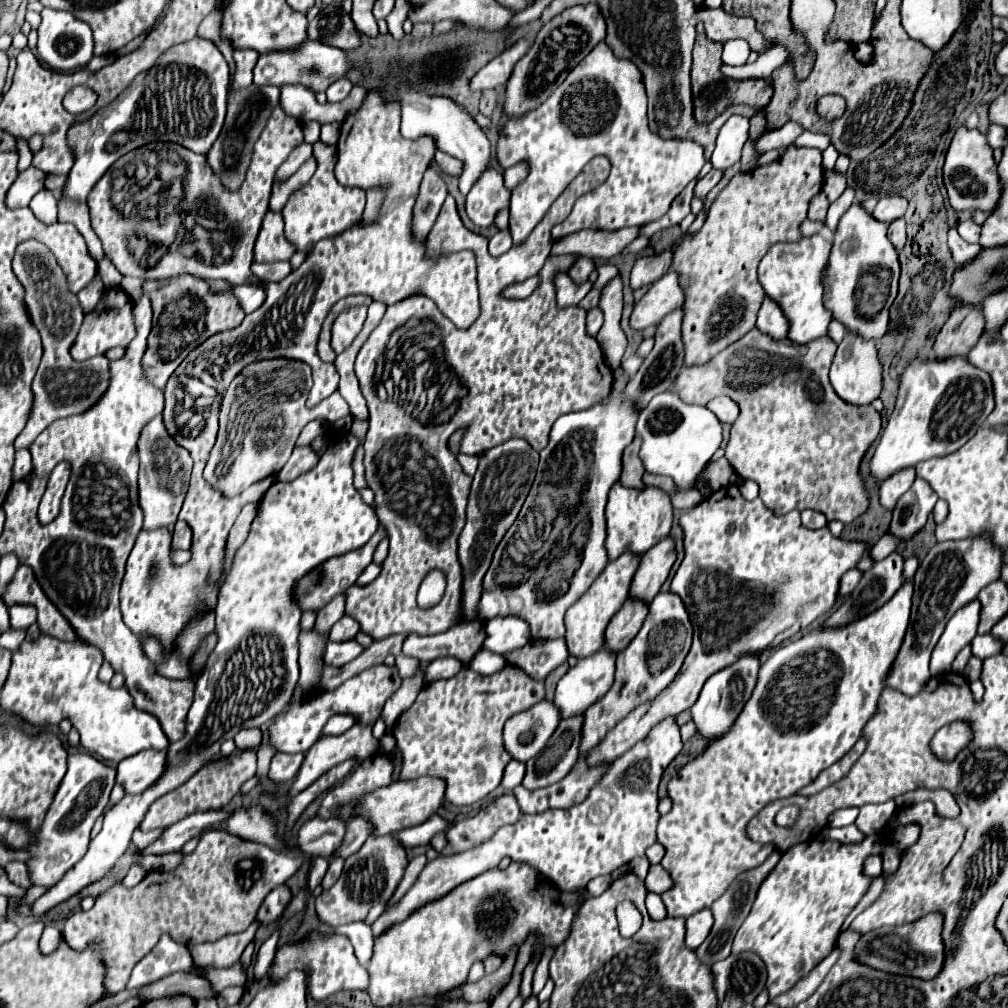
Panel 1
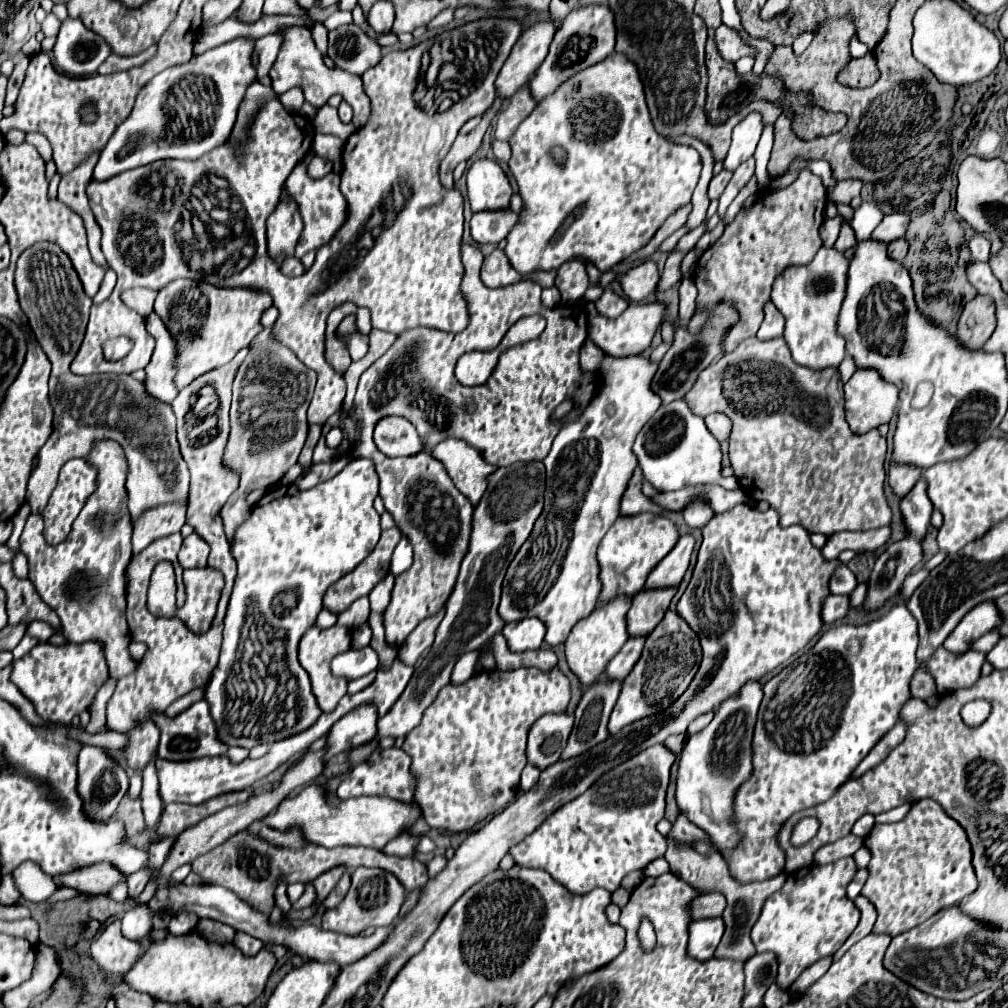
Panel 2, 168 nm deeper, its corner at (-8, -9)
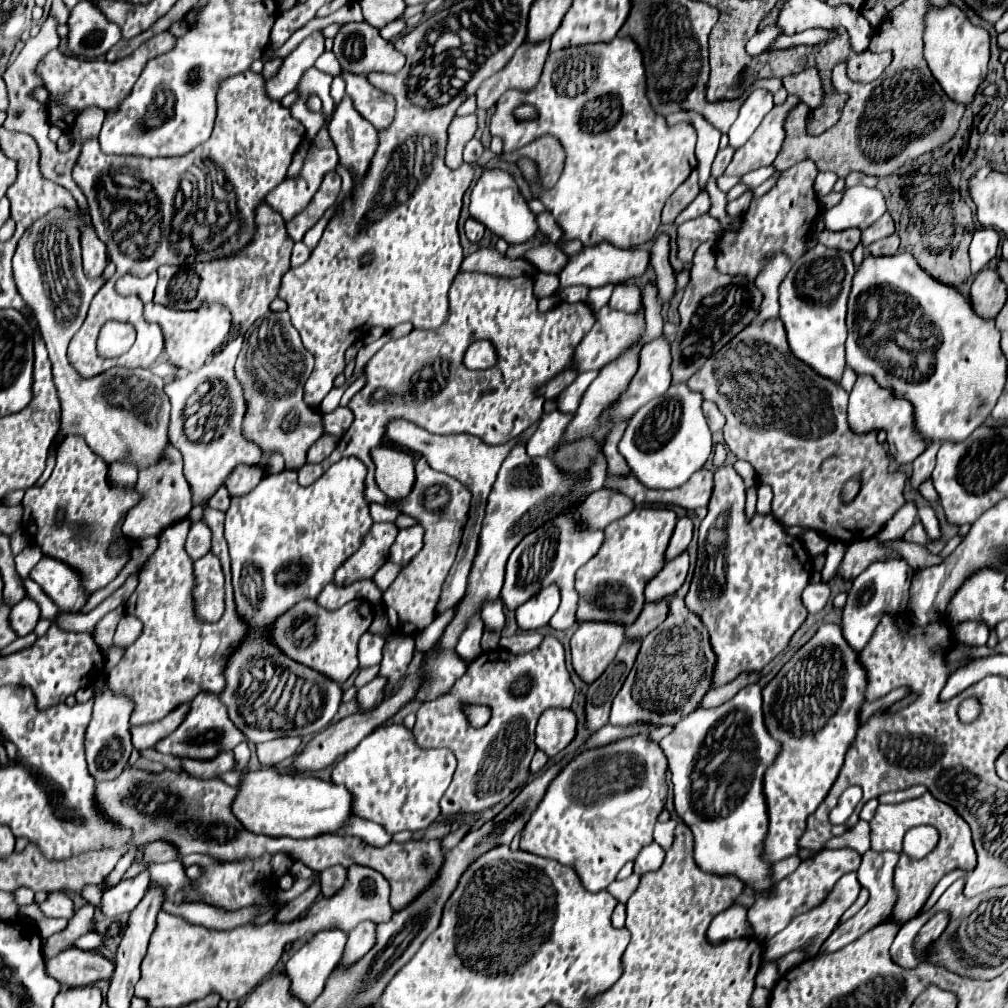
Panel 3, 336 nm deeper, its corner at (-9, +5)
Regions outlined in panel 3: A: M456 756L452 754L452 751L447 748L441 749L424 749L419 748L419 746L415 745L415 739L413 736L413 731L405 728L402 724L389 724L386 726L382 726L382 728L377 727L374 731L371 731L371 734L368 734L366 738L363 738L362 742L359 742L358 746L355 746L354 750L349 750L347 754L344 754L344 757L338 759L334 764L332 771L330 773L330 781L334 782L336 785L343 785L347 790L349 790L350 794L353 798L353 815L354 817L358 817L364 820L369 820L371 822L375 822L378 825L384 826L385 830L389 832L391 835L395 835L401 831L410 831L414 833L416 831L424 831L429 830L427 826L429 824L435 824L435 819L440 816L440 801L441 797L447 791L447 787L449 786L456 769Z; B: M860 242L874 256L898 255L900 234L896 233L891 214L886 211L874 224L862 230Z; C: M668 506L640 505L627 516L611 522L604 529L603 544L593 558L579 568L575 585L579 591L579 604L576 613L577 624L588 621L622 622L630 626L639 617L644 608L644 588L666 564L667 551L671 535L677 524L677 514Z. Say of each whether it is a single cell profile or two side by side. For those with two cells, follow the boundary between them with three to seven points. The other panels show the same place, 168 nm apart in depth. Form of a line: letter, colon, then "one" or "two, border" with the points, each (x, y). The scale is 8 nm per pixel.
A: one
B: two, border (895, 233), (893, 232), (881, 237), (867, 246)
C: one

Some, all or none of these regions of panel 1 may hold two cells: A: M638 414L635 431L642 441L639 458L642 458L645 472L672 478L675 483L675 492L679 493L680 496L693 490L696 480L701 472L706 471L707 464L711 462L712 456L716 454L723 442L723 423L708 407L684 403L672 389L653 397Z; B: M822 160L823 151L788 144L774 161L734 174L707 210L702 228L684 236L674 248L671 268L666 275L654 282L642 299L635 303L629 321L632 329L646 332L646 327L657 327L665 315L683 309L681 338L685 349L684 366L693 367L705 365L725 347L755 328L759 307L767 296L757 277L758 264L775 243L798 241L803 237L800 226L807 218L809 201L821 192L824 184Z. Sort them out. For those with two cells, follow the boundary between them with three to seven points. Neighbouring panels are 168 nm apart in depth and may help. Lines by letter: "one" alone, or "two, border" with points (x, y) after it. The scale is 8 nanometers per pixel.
A: one
B: two, border (670, 268), (677, 273), (679, 282), (684, 287), (685, 299), (682, 308)

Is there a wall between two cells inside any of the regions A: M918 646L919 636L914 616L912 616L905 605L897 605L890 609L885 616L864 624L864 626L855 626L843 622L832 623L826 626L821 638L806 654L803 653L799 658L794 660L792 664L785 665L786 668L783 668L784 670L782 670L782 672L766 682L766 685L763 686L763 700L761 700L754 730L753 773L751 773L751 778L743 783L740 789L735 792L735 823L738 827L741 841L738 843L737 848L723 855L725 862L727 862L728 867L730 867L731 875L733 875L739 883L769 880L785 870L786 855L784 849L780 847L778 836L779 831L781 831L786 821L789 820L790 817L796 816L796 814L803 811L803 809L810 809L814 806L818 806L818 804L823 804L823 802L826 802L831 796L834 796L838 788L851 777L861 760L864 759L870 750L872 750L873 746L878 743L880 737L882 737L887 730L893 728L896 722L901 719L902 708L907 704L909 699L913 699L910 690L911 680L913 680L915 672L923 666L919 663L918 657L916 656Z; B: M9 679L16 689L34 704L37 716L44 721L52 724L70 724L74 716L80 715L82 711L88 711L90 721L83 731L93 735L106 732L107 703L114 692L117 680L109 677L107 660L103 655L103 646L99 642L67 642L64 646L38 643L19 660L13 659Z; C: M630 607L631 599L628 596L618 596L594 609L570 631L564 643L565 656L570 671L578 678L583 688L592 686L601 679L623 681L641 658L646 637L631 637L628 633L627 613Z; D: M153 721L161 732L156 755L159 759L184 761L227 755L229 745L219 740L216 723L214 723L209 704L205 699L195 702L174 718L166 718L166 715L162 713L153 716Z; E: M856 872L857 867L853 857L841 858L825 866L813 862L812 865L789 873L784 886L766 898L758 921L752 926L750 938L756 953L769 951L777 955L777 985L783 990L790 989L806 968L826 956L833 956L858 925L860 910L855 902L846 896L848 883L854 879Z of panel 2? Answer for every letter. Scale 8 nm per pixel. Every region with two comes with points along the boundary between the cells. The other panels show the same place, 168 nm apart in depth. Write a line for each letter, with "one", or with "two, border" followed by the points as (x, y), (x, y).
A: one
B: two, border (109, 677), (98, 688), (87, 710)
C: two, border (631, 637), (609, 660), (600, 676), (601, 678)
D: one
E: one

